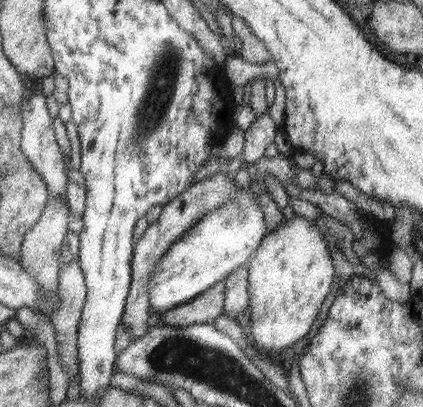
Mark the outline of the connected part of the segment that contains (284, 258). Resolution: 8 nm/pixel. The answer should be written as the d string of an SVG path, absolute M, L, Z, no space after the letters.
M302 216L285 221L281 227L263 240L258 253L254 255L249 273L249 293L251 293L250 321L251 329L248 338L253 339L253 346L260 353L276 358L278 352L293 347L308 335L319 317L325 313L334 293L337 283L337 273L333 267L333 257L329 251L329 243L325 235L313 221L307 221Z

